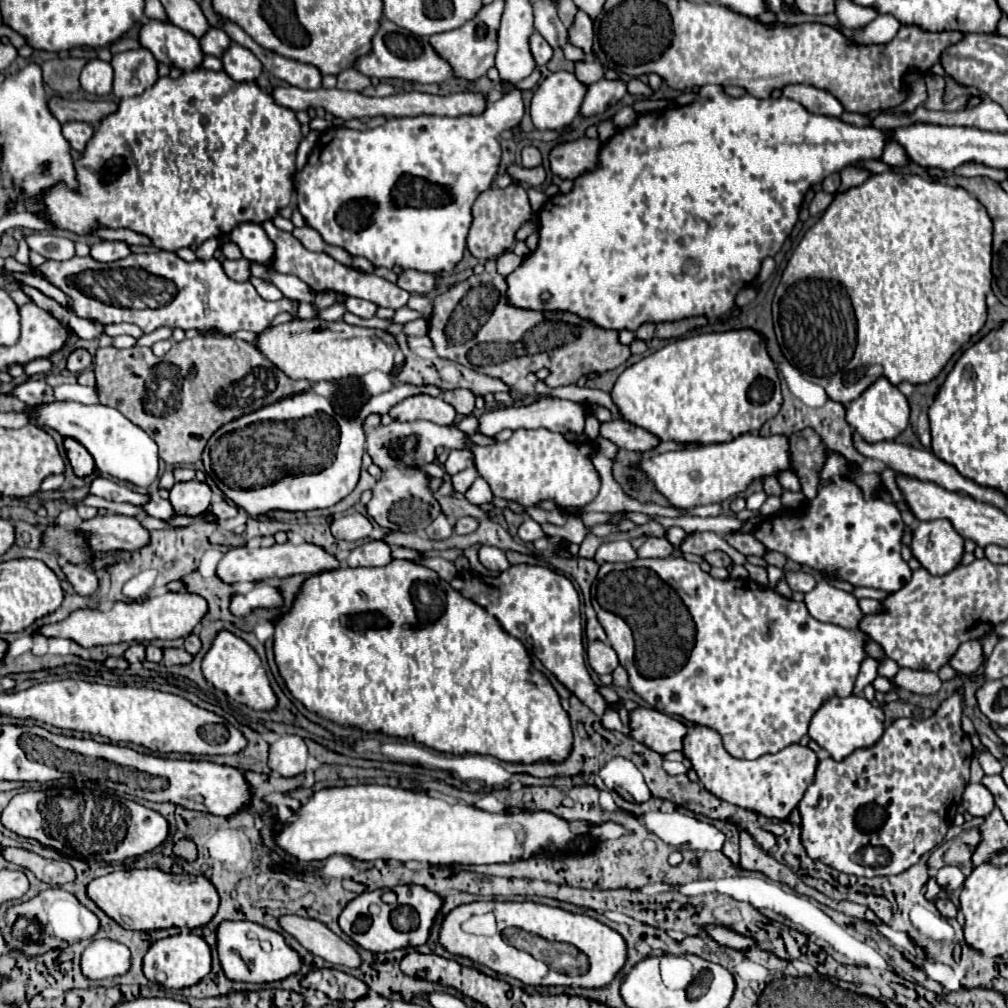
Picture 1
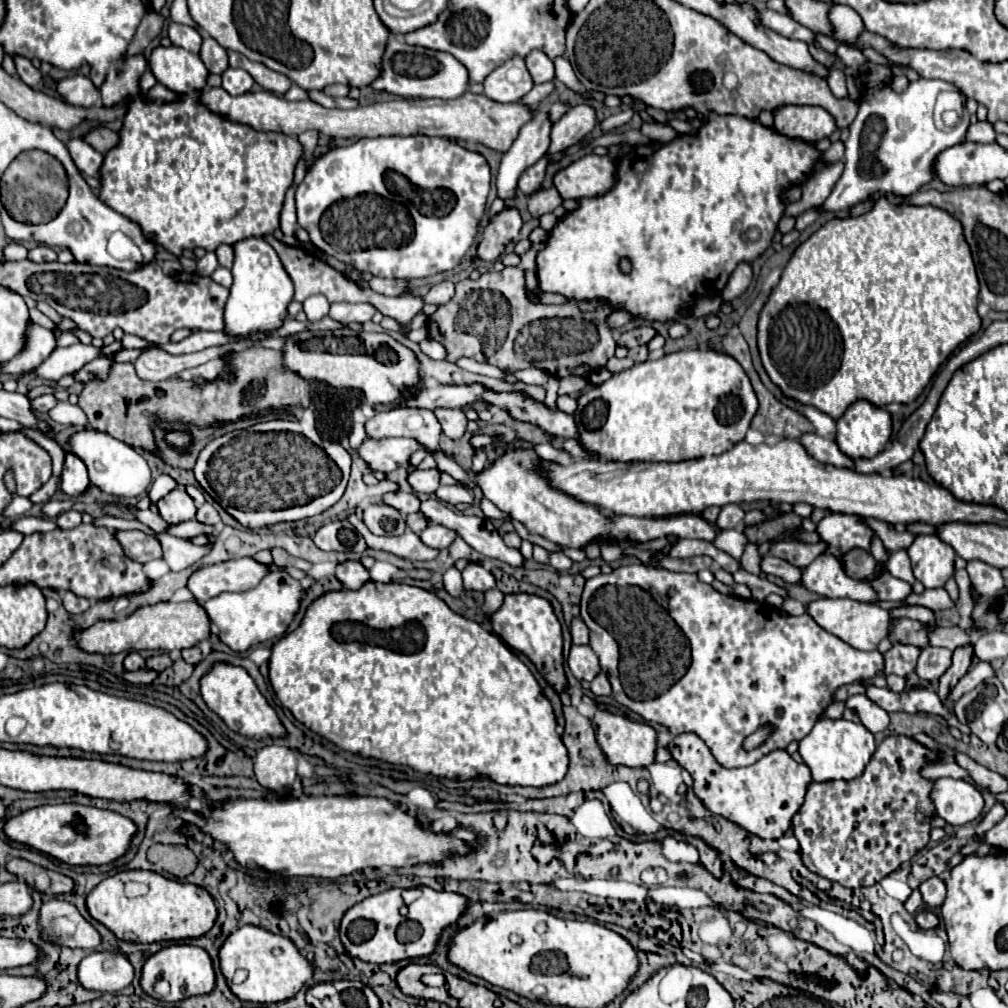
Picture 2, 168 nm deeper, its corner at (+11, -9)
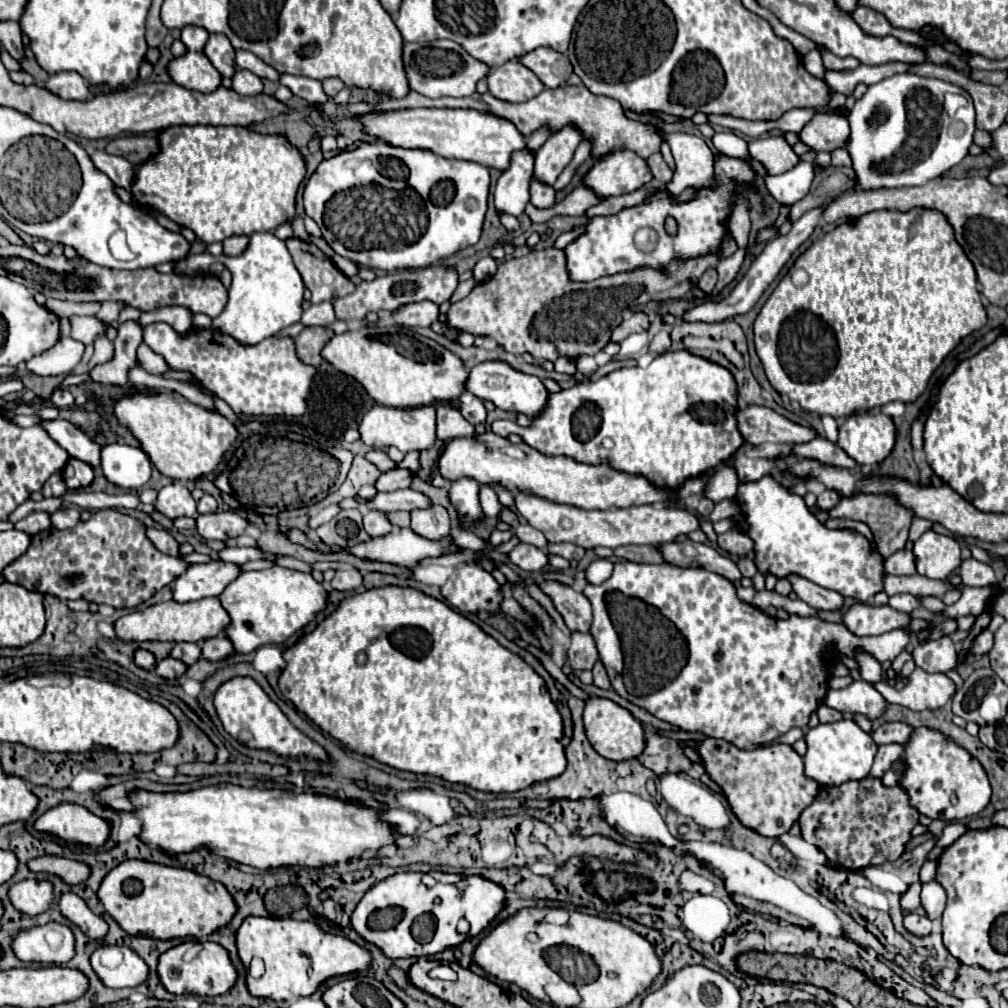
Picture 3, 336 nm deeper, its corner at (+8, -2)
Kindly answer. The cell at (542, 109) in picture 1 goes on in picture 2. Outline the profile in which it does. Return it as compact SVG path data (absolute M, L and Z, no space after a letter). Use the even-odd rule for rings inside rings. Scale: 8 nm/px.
M538 110L532 116L532 120L528 120L522 126L518 138L514 140L512 148L504 154L500 164L500 174L496 180L500 198L510 198L516 190L518 176L546 154L550 144L550 132L552 120L544 110Z

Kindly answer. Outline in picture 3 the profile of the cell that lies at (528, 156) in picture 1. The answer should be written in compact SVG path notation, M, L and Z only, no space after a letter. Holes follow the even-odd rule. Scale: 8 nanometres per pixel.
M531 181L531 203L539 209L547 209L551 205L555 205L555 191L553 187L539 183L539 181Z

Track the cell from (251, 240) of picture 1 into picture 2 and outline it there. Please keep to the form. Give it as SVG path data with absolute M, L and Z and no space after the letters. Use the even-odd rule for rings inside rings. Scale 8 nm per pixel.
M248 238L234 244L234 284L230 288L230 298L226 302L226 332L228 334L252 334L256 330L278 328L286 316L286 308L292 300L294 286L282 268L280 258L274 248L262 238Z

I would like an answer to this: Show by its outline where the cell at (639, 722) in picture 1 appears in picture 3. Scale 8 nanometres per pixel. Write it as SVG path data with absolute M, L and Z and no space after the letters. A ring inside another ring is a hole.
M589 697L583 709L583 725L585 725L585 735L589 743L593 745L593 749L611 761L623 761L623 759L637 757L645 749L643 725L627 709L623 709L621 705L609 699Z

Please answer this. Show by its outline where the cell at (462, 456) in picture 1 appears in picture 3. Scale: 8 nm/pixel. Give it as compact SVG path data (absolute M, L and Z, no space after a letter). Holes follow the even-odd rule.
M395 469L395 471L387 471L381 473L377 477L377 481L373 483L373 487L377 491L395 491L395 489L407 489L411 483L411 473L407 469Z

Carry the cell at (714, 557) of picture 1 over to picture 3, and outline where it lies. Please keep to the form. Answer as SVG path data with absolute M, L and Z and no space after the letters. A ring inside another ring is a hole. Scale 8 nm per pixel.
M625 545L625 547L617 547L615 557L633 561L633 563L661 563L663 557L661 553L651 547L651 545Z

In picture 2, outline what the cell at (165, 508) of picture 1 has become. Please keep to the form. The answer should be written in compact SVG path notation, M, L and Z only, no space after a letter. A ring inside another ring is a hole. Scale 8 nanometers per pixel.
M192 520L192 522L184 522L184 524L170 524L166 528L166 534L172 534L176 538L194 538L198 534L212 534L214 528L212 526L206 526L206 524L200 524L198 520Z

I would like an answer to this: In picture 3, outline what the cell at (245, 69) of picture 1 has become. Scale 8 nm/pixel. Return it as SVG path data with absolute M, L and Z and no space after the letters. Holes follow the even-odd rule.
M239 69L233 77L233 89L239 95L259 95L263 93L263 81L257 75L253 75L251 71Z

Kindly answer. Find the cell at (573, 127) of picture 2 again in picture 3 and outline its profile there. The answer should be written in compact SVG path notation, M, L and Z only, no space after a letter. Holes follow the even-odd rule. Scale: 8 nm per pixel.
M563 127L559 133L551 135L545 145L535 153L533 177L545 185L553 185L559 173L569 165L577 145L581 143L581 133L575 127Z

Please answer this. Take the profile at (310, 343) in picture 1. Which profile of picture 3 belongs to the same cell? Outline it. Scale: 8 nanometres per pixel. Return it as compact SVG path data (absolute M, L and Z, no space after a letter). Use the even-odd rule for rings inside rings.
M363 325L343 335L335 335L323 347L321 357L337 371L359 381L369 391L369 397L385 407L415 409L431 405L433 401L453 403L465 393L467 367L463 361L433 339L399 325L387 329Z

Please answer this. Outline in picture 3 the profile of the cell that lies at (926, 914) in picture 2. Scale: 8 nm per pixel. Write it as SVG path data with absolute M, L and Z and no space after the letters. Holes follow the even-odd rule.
M907 913L905 919L903 919L903 925L905 925L905 929L909 933L913 933L917 937L923 937L923 935L929 935L931 933L931 921L925 915Z

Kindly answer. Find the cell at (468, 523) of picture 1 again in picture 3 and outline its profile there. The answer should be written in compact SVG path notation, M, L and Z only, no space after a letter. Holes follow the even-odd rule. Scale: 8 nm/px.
M433 505L431 509L413 509L411 511L411 529L421 537L437 541L451 533L451 521L443 507Z

